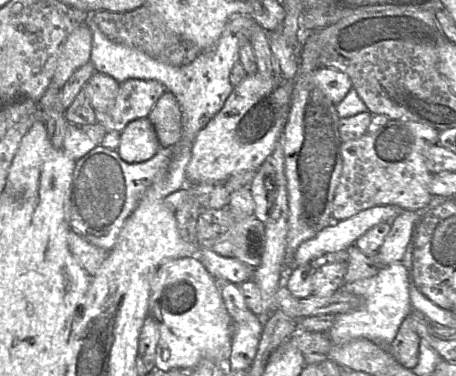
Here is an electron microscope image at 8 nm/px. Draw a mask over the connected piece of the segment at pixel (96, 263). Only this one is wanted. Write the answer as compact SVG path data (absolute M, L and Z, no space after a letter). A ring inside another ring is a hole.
M73 231L68 232L67 243L75 260L90 277L97 273L110 251L91 244Z

